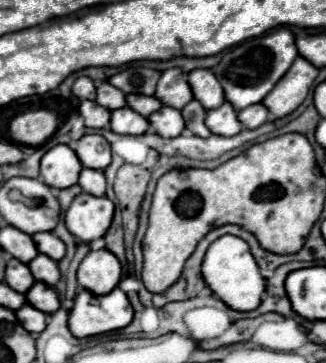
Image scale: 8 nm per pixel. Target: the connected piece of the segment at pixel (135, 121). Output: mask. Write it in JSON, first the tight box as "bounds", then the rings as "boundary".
{"bounds":[110,106,150,134],"boundary":[[[124,106],[120,110],[112,110],[110,128],[116,134],[146,134],[150,130],[148,118],[144,118],[142,114],[136,114],[128,106]]]}

